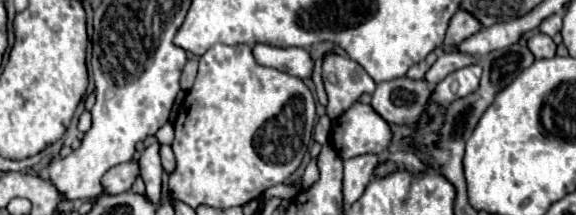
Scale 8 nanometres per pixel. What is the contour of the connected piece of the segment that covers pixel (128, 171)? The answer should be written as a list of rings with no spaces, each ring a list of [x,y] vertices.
[[[125,162],[119,164],[115,168],[111,168],[103,178],[101,178],[101,186],[103,186],[103,194],[121,194],[127,192],[135,180],[135,176],[139,174],[139,166],[133,162]]]

